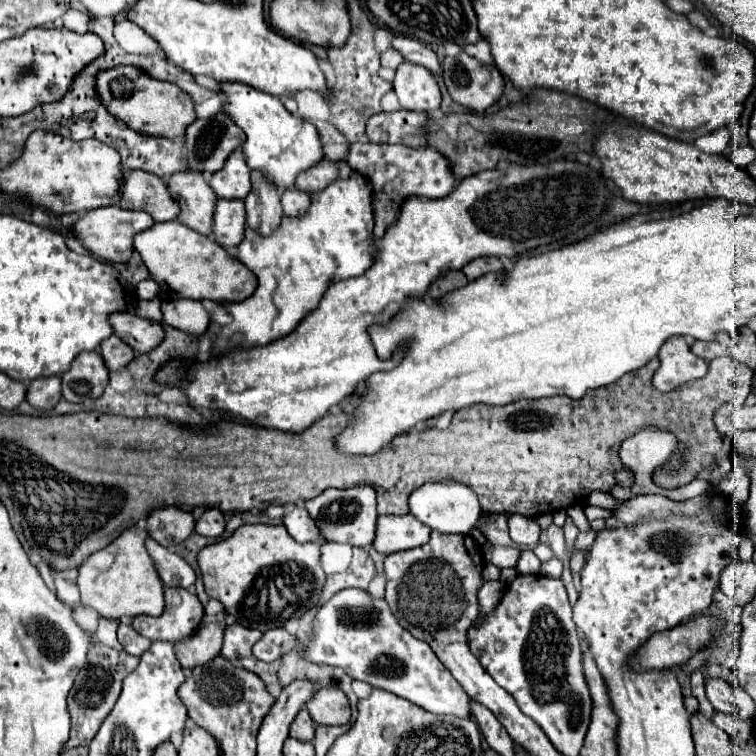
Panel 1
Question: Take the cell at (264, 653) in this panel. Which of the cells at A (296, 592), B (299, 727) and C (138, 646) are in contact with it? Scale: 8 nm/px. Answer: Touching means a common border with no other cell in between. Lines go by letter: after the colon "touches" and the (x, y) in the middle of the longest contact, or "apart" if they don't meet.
A: touches (273, 628)
B: apart
C: apart

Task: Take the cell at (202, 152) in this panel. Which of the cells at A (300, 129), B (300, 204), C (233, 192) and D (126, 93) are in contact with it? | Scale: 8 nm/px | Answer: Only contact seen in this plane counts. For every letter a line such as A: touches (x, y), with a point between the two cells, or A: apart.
A: touches (236, 126)
B: apart
C: touches (225, 160)
D: touches (187, 126)

